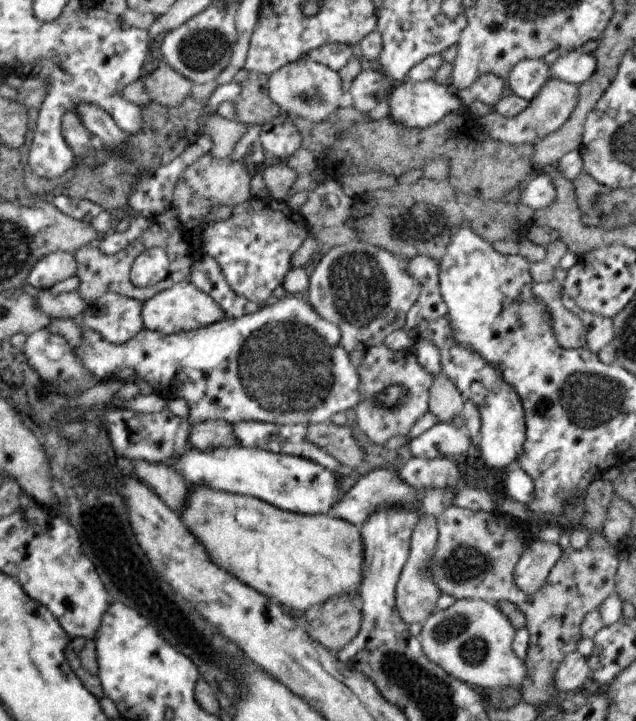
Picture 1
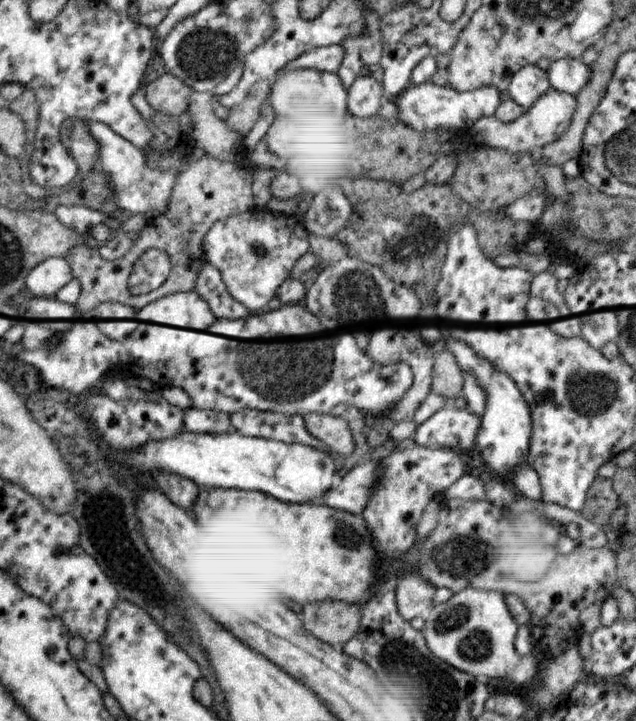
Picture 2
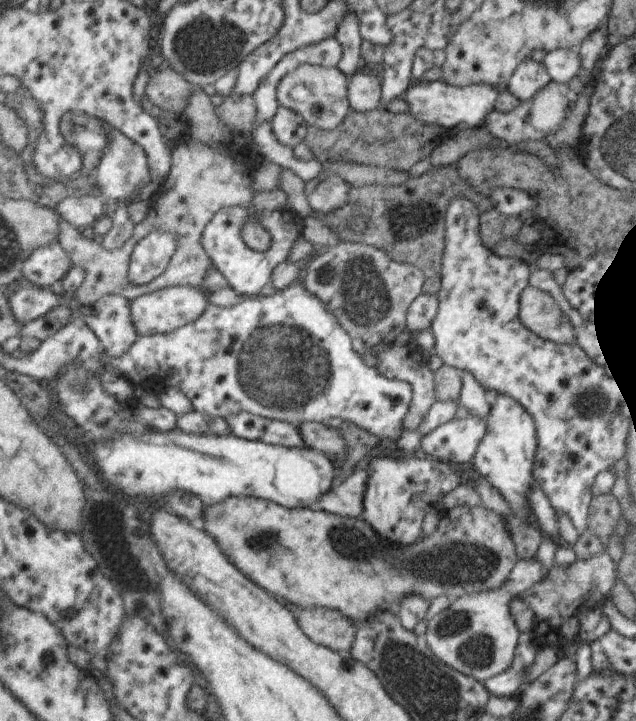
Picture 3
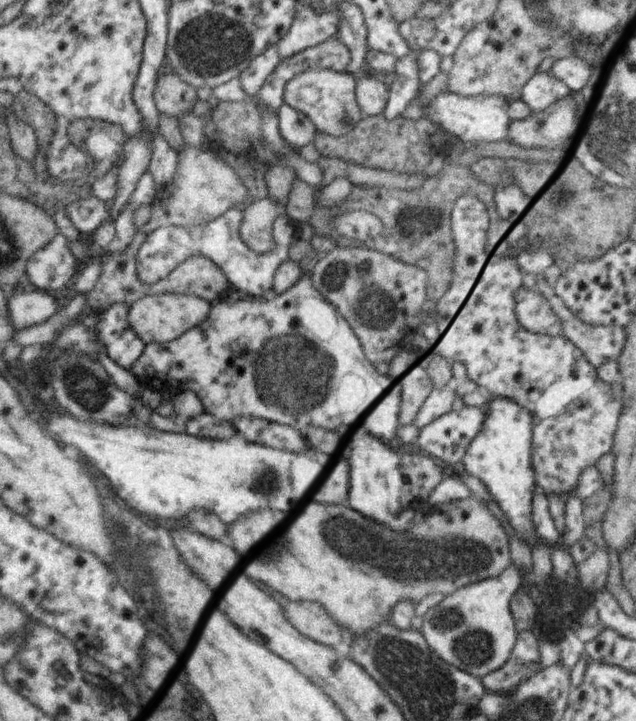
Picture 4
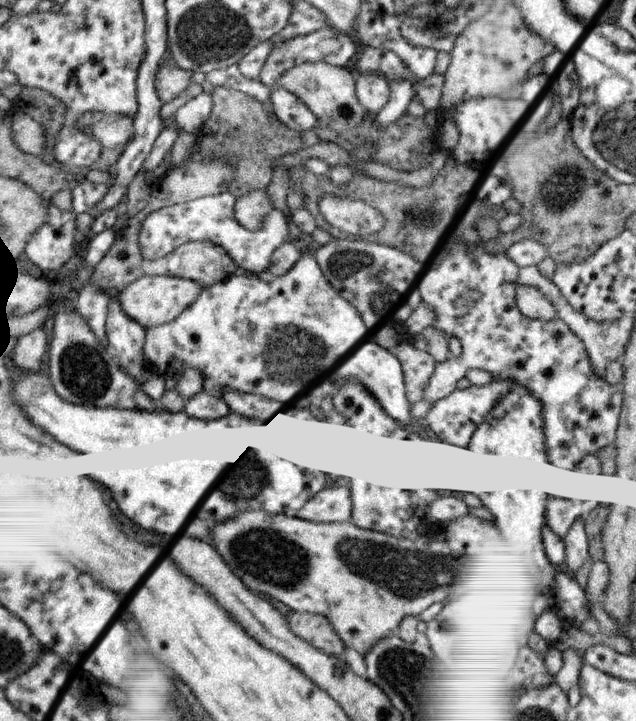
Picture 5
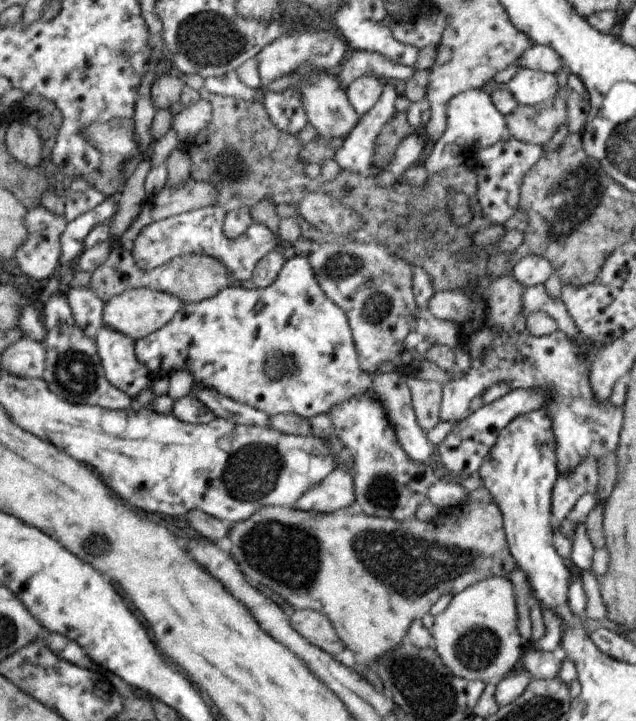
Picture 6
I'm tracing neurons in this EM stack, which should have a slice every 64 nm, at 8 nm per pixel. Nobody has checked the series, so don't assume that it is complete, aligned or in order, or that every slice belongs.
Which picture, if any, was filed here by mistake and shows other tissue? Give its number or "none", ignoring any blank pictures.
none

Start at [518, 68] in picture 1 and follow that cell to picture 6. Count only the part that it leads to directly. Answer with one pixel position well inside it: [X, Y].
[529, 87]

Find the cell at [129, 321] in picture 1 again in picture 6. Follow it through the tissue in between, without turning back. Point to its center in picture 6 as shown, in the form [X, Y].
[118, 352]

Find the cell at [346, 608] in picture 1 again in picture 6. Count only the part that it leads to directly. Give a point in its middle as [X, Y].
[314, 626]

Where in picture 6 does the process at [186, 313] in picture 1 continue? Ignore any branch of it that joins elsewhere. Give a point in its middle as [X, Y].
[141, 312]

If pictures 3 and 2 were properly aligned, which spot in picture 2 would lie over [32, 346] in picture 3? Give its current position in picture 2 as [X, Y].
[32, 337]

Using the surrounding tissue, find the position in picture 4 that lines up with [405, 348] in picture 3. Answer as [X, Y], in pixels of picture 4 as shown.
[412, 353]

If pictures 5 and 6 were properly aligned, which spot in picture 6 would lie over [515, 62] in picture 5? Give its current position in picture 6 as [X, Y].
[504, 55]

